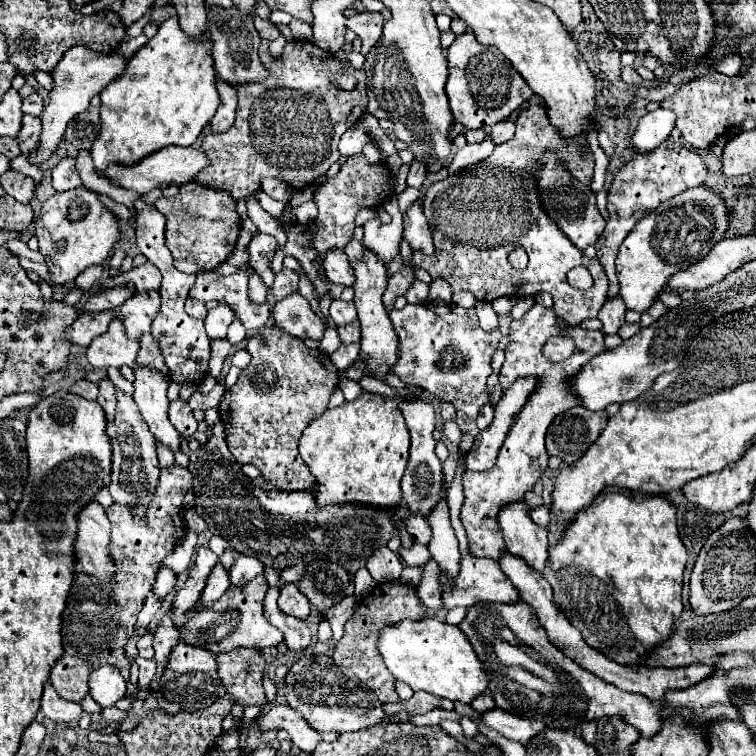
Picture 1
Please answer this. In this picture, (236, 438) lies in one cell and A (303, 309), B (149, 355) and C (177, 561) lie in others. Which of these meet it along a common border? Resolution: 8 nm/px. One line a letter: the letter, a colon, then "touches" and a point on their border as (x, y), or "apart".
A: touches (286, 332)
B: apart
C: apart

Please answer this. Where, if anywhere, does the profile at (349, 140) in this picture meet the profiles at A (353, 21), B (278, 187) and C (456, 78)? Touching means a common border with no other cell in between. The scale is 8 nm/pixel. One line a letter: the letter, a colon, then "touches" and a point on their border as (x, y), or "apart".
A: apart
B: apart
C: apart

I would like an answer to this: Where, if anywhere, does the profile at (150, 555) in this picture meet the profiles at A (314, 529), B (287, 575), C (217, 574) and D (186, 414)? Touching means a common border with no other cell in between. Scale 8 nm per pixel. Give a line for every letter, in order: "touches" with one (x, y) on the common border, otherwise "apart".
A: touches (192, 477)
B: apart
C: apart
D: apart

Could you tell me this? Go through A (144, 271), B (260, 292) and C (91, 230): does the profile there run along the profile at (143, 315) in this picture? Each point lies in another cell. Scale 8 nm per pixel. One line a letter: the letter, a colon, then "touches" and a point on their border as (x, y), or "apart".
A: touches (145, 292)
B: apart
C: apart

